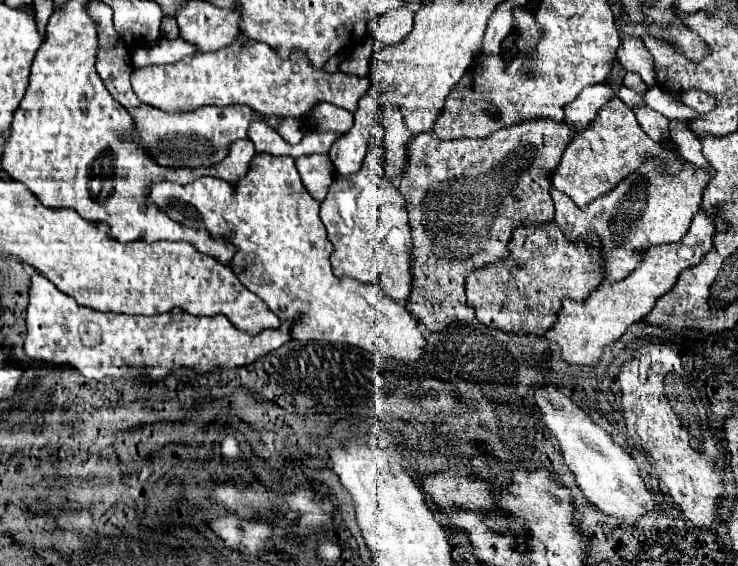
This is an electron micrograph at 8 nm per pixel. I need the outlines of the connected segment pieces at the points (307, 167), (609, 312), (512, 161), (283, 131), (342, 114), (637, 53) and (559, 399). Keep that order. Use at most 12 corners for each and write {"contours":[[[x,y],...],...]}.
{"contours":[[[326,154],[296,158],[304,188],[324,200],[334,180]],[[700,210],[684,240],[650,248],[626,280],[564,300],[544,334],[566,364],[596,366],[682,270],[710,250]],[[572,126],[478,140],[418,134],[398,190],[412,228],[406,308],[474,320],[464,282],[554,222]],[[282,118],[278,134],[290,144],[304,136],[298,118]],[[316,104],[308,118],[318,132],[346,134],[354,124],[350,112]],[[624,38],[616,62],[652,88],[652,54],[640,38]],[[558,388],[536,404],[588,502],[654,512],[638,466]]]}

